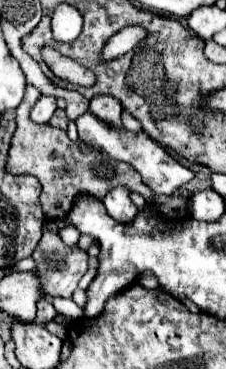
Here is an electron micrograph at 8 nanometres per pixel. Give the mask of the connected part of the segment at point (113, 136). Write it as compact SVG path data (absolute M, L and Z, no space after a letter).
M89 111L83 113L75 123L77 123L81 141L85 141L91 147L101 147L101 151L105 151L115 161L129 163L137 173L141 173L143 183L147 187L151 187L151 191L155 195L171 195L173 191L177 191L179 187L183 187L185 183L189 183L193 179L193 173L187 167L177 163L159 143L155 143L145 133L131 133L127 129L109 129L105 123L101 123L97 117L93 117Z

